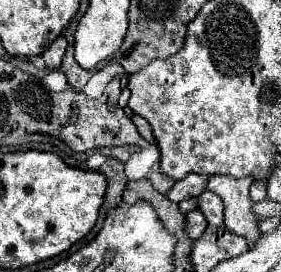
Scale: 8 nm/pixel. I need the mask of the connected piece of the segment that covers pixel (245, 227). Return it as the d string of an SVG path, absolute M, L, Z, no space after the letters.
M210 176L208 190L216 192L224 202L224 226L248 240L248 246L254 248L262 236L260 218L252 212L254 202L250 200L248 188L254 178L234 178L234 176Z

